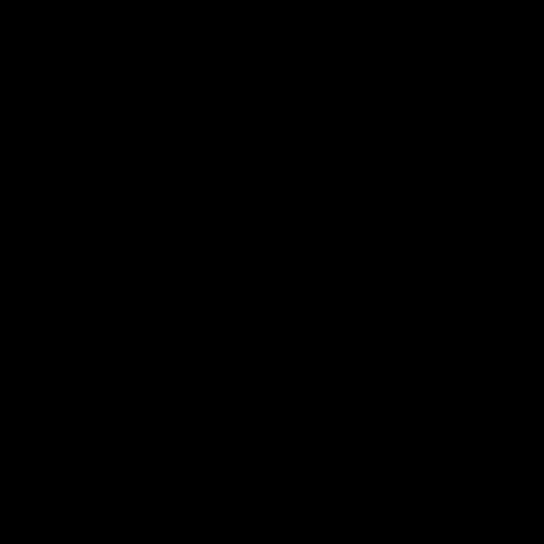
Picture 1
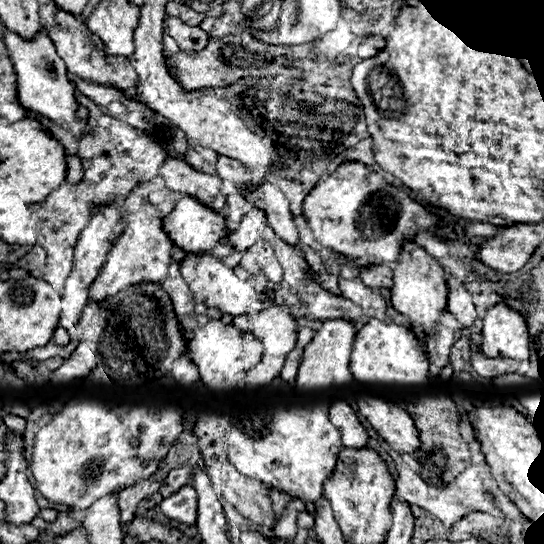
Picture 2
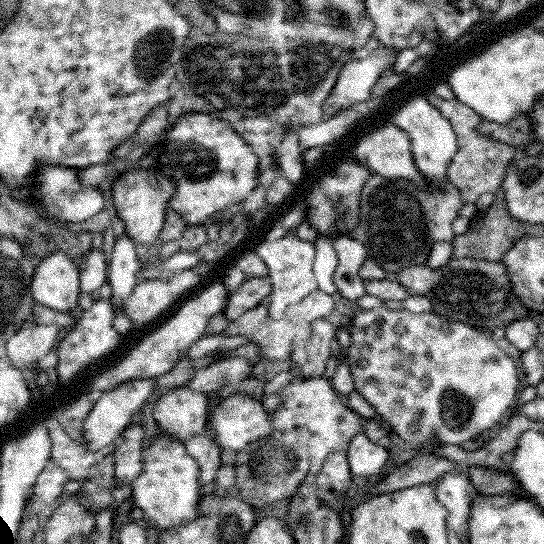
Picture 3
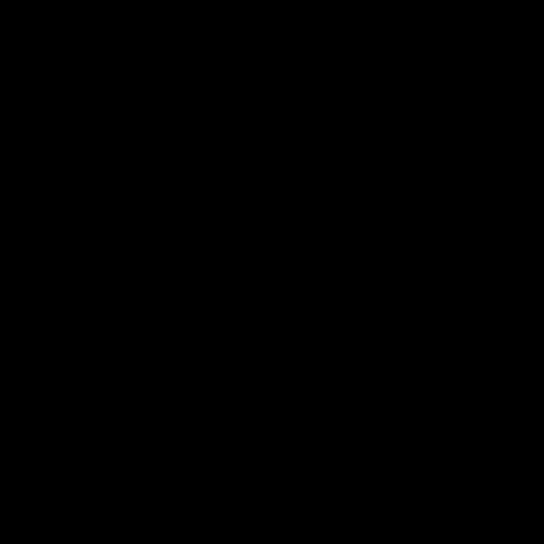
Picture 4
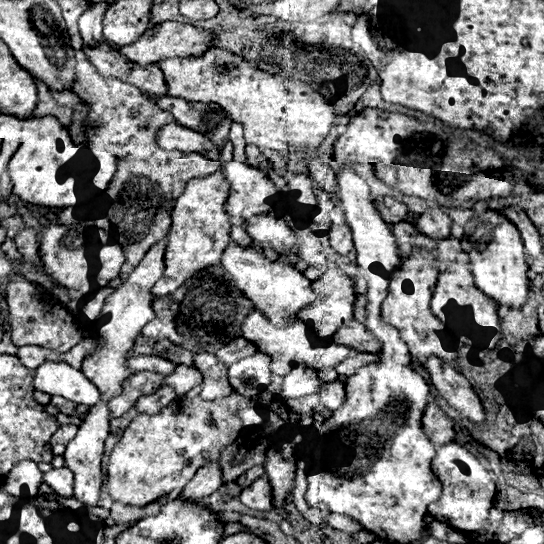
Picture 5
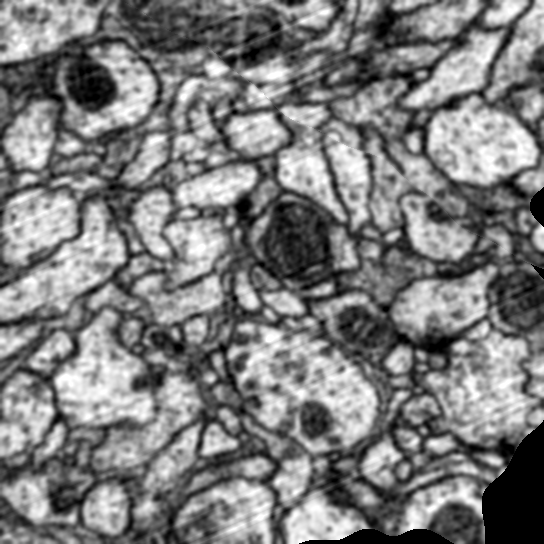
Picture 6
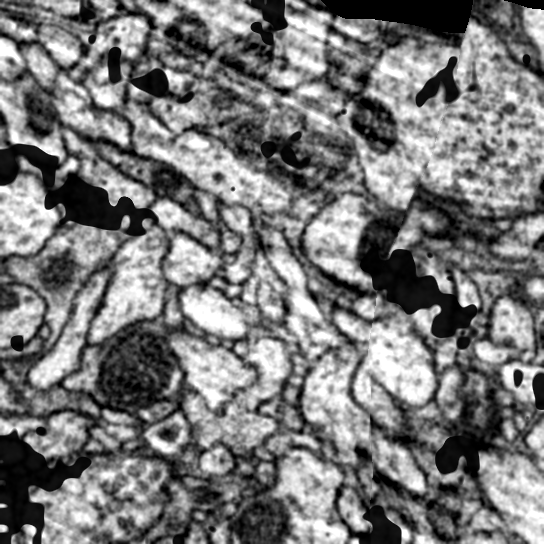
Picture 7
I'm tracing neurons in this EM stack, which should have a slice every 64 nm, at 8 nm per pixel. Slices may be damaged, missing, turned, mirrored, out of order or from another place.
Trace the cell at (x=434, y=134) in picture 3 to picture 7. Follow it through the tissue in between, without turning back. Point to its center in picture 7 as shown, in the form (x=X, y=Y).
(x=53, y=369)

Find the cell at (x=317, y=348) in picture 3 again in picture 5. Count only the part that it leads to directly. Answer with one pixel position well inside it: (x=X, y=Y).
(x=302, y=382)

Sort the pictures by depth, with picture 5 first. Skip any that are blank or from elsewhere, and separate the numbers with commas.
5, 7, 2, 6, 3

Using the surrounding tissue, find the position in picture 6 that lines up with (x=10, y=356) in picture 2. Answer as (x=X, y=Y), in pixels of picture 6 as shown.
(x=438, y=263)

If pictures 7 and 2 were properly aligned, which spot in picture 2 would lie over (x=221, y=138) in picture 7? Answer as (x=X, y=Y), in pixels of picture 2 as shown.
(x=229, y=96)

